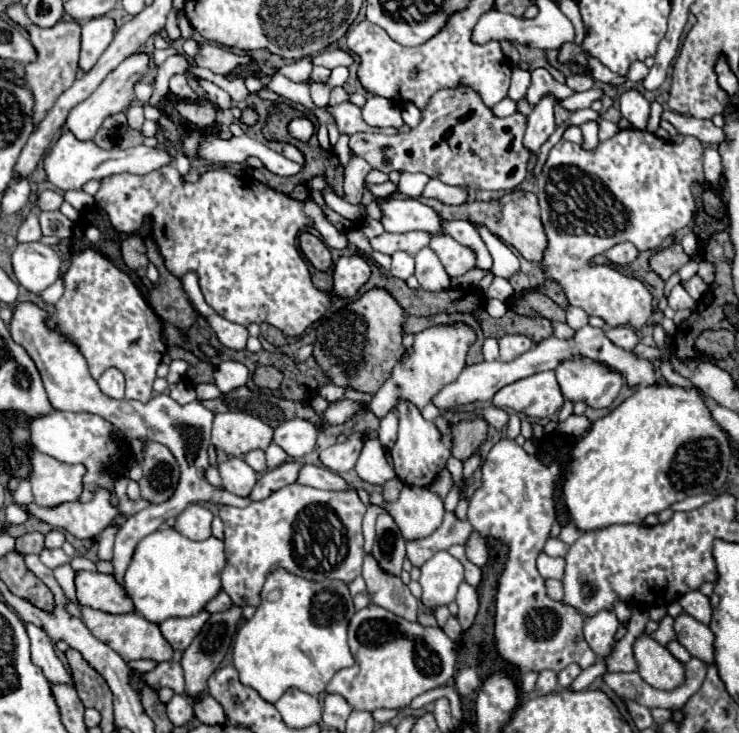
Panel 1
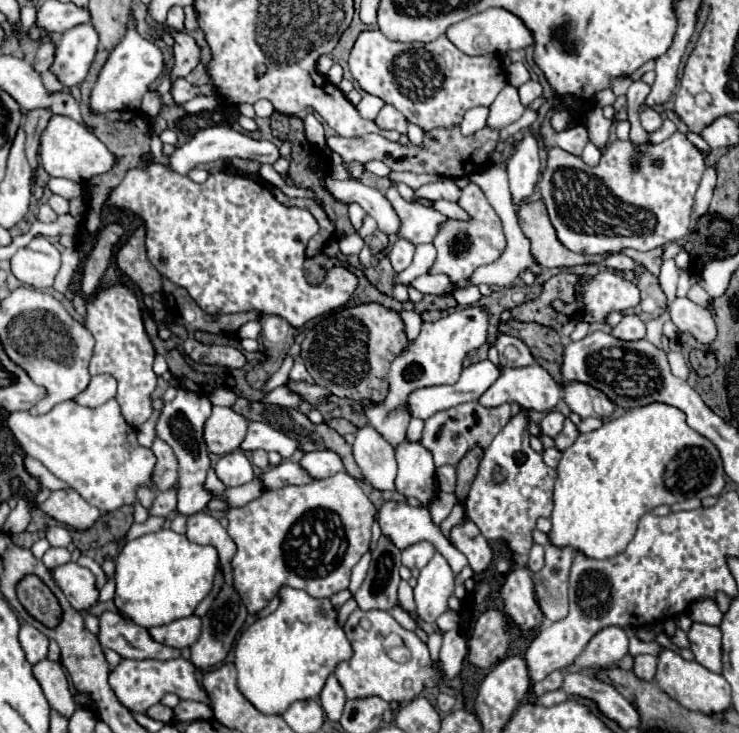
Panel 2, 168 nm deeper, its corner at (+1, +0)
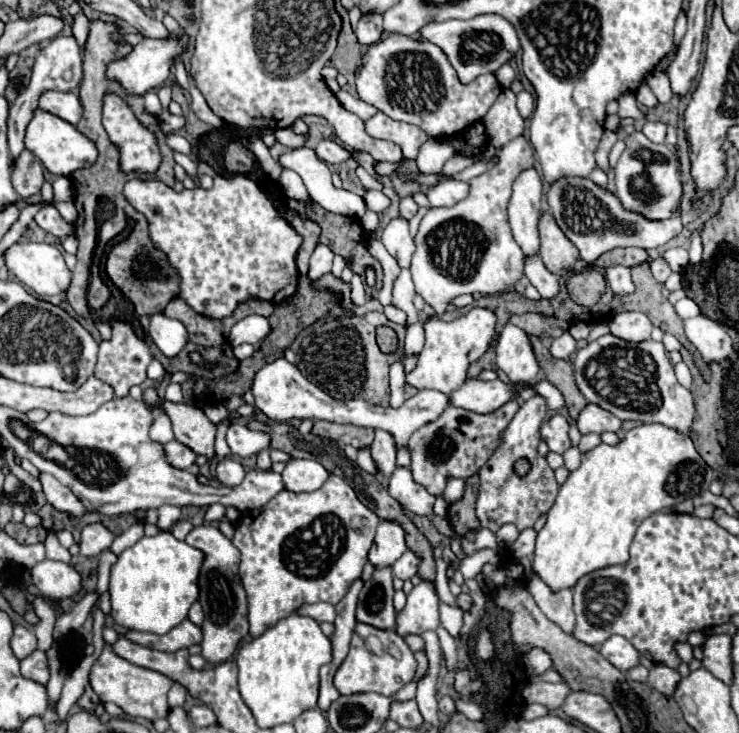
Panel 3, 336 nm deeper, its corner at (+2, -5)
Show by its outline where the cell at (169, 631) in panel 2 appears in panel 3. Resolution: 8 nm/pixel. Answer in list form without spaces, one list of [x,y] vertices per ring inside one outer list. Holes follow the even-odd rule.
[[[182,621],[178,627],[168,631],[166,635],[154,635],[154,633],[140,633],[140,631],[128,631],[126,637],[134,643],[140,643],[150,649],[158,651],[178,651],[182,647],[190,647],[194,643],[202,641],[202,629],[196,627],[192,621]]]

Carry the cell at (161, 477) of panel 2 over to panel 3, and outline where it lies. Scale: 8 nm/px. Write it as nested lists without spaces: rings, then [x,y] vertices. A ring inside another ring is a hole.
[[[170,441],[164,445],[164,453],[166,453],[166,461],[172,465],[172,467],[178,467],[178,469],[190,469],[192,463],[196,461],[196,455],[182,443],[178,441]]]

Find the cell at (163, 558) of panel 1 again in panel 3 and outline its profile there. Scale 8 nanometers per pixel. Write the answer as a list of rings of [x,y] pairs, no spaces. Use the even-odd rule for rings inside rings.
[[[170,531],[154,537],[142,537],[136,545],[118,555],[110,575],[112,617],[124,629],[168,633],[188,617],[192,603],[198,601],[198,571],[202,567],[202,551],[176,539]]]

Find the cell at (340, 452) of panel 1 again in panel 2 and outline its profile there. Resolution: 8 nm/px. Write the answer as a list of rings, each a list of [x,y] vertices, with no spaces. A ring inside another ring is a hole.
[[[317,450],[317,452],[303,454],[303,458],[299,460],[299,466],[315,480],[329,478],[343,470],[341,458],[331,450]]]

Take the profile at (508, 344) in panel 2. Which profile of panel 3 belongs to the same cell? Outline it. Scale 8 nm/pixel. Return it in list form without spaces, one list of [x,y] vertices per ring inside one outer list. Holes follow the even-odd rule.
[[[508,323],[502,329],[496,343],[496,365],[514,383],[516,381],[530,383],[536,379],[540,367],[532,353],[528,335],[520,327]]]

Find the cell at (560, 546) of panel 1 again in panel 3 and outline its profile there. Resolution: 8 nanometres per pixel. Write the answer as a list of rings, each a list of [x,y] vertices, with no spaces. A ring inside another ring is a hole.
[[[530,573],[528,591],[532,593],[540,611],[556,623],[562,631],[572,633],[574,627],[574,611],[572,611],[572,589],[552,591],[536,573]]]

